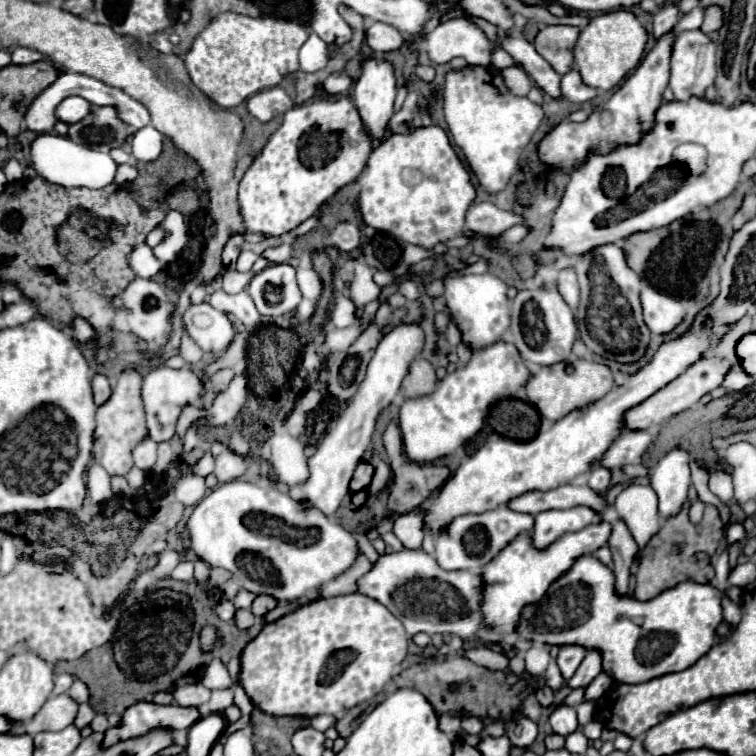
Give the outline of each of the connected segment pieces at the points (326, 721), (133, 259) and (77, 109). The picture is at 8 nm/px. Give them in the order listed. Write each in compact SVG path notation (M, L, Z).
M320 714L320 716L314 716L314 718L310 718L308 722L310 722L310 726L312 726L312 728L316 728L316 730L324 732L328 726L332 726L332 724L334 724L334 716Z
M140 244L140 246L134 246L134 250L130 252L130 268L140 278L152 278L160 272L162 266L158 258L152 254L152 248L148 244Z
M70 96L70 98L64 98L58 104L58 108L56 108L56 120L64 122L64 124L76 124L90 110L92 110L92 104L88 104L88 100L80 98L80 96Z

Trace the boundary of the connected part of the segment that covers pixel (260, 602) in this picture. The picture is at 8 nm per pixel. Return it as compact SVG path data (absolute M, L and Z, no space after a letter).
M262 594L262 596L256 596L256 600L252 604L252 612L254 612L254 616L262 618L266 612L270 612L272 608L276 608L276 604L278 604L278 600L274 596Z

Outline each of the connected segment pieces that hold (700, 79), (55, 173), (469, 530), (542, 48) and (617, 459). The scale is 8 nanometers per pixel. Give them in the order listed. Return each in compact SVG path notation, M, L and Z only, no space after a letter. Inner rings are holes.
M686 30L678 34L670 60L670 88L676 100L688 100L688 96L704 96L706 88L714 84L714 54L716 52L712 52L712 40L702 30Z
M42 134L32 142L30 154L32 154L32 166L36 168L36 172L42 178L46 178L52 184L66 186L66 188L78 188L78 186L104 188L114 182L114 174L118 168L118 164L112 160L110 154L104 154L104 152L98 152L92 148L84 148L66 136Z
M508 506L482 514L464 514L454 518L436 534L436 560L444 570L480 570L496 556L514 536L534 528L534 516L512 512Z
M544 26L534 40L534 48L558 74L566 74L572 70L574 64L572 50L576 38L578 28L574 26Z
M630 430L624 432L624 436L620 436L620 440L616 440L616 444L612 444L612 448L608 448L608 456L604 456L604 464L606 468L620 468L624 464L640 464L642 454L648 450L648 446L656 440L656 434L650 434L648 430Z

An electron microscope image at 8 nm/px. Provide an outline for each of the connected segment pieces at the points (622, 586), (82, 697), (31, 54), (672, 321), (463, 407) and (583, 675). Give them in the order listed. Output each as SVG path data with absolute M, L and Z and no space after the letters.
M616 520L612 524L612 536L608 540L608 546L612 550L612 570L616 576L616 592L620 596L624 596L628 592L628 574L630 574L630 566L634 556L638 554L638 544L634 540L634 536L630 534L628 526L624 524L624 520Z
M76 678L76 680L72 682L68 694L70 694L76 702L86 702L86 700L88 700L88 686L86 686L82 680Z
M16 48L14 58L12 58L14 64L32 64L32 62L38 62L38 60L44 60L44 56L38 50L32 50L32 48Z
M652 286L640 292L644 322L652 334L666 334L684 318L684 308L676 298L660 294Z
M494 342L486 348L474 350L470 362L464 368L450 372L432 394L420 398L408 398L400 406L400 430L404 438L404 450L410 460L432 462L440 456L452 454L460 444L472 438L484 422L488 406L526 384L530 372L520 360L514 344Z
M590 648L586 658L582 660L580 668L576 670L576 674L568 680L568 686L570 688L588 686L600 672L602 672L602 654L598 650L594 650L594 648Z

